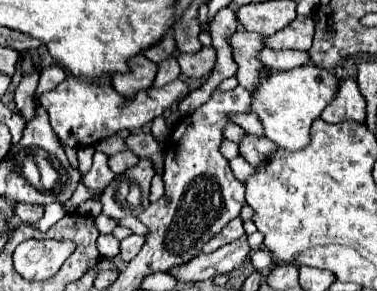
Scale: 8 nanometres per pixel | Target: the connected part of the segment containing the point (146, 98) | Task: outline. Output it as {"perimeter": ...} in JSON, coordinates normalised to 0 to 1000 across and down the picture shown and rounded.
{"perimeter":[[[191,258],[159,285],[149,306],[111,320],[101,354],[122,375],[133,402],[133,430],[149,450],[154,478],[186,505],[228,505],[255,498],[271,478],[308,464],[313,443],[371,443],[398,423],[408,402],[430,395],[440,368],[456,368],[472,333],[499,326],[504,306],[483,271],[467,271],[430,299],[398,299],[393,313],[371,313],[361,340],[329,340],[297,292],[286,285],[233,285],[233,271],[191,271]]]}

